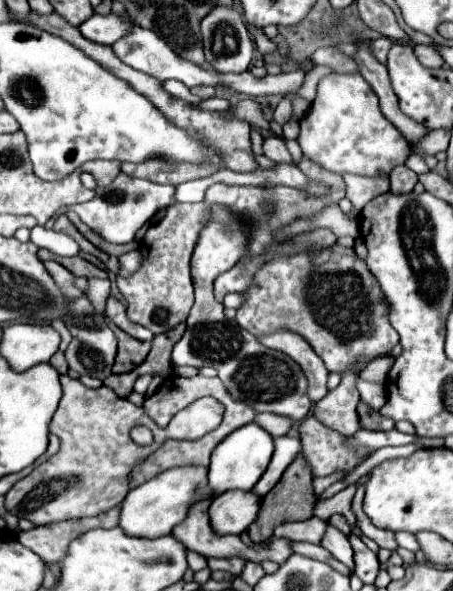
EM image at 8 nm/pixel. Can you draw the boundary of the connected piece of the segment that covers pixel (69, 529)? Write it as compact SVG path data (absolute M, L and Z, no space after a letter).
M121 504L93 518L79 518L79 520L65 520L57 524L37 526L35 530L21 532L17 538L23 546L37 552L47 564L59 562L67 556L67 548L73 538L93 528L115 528L119 524L119 510Z

